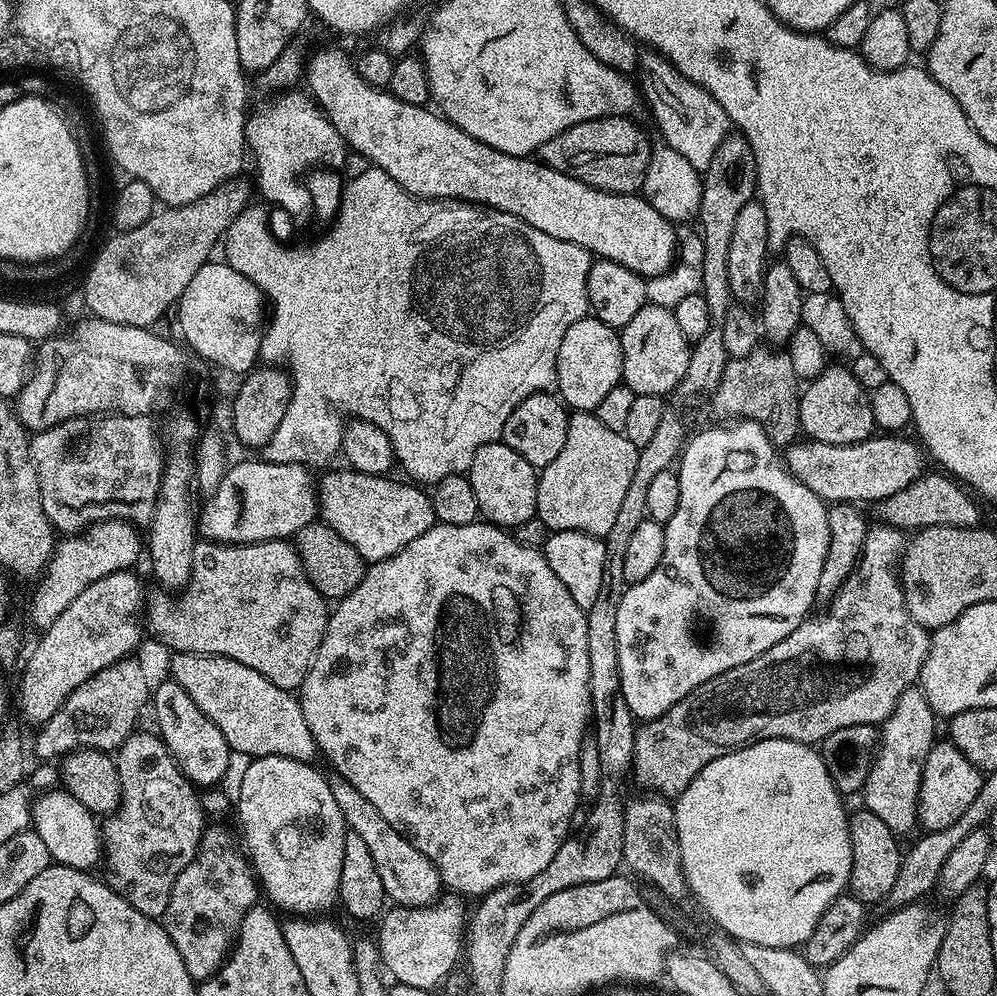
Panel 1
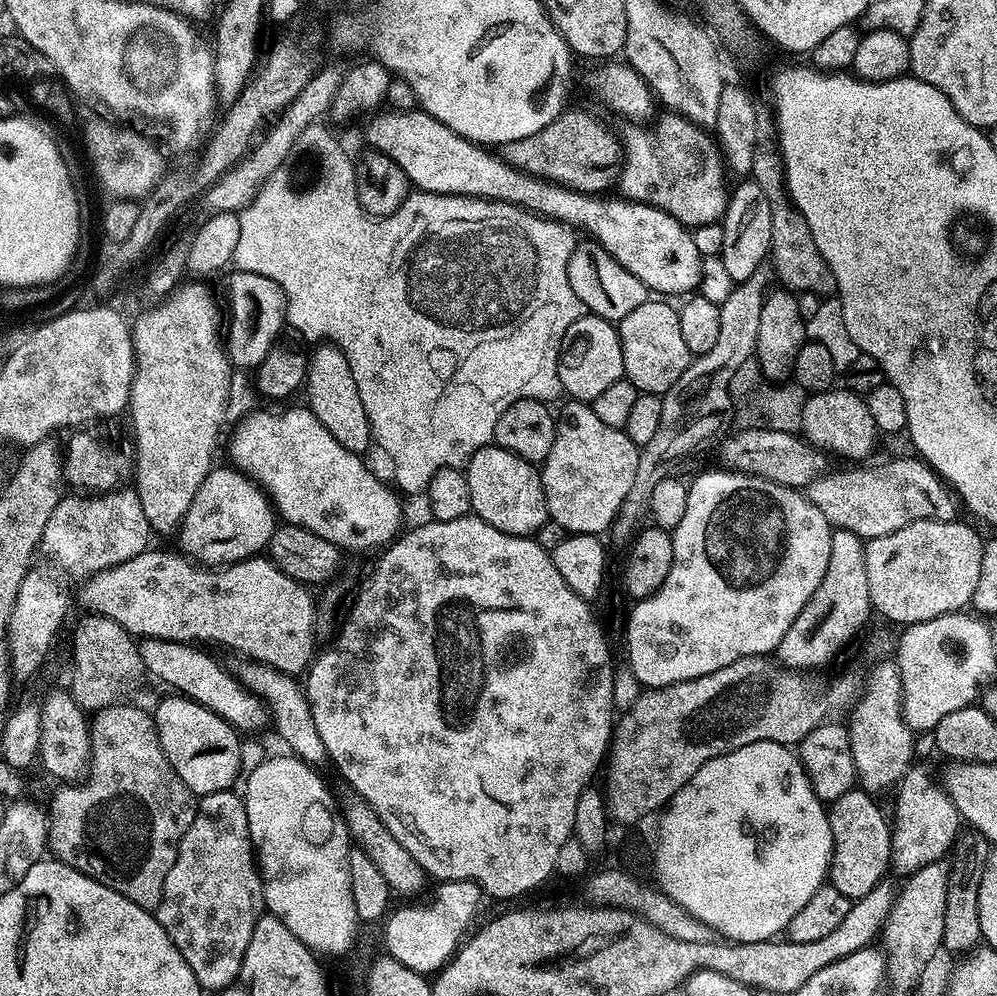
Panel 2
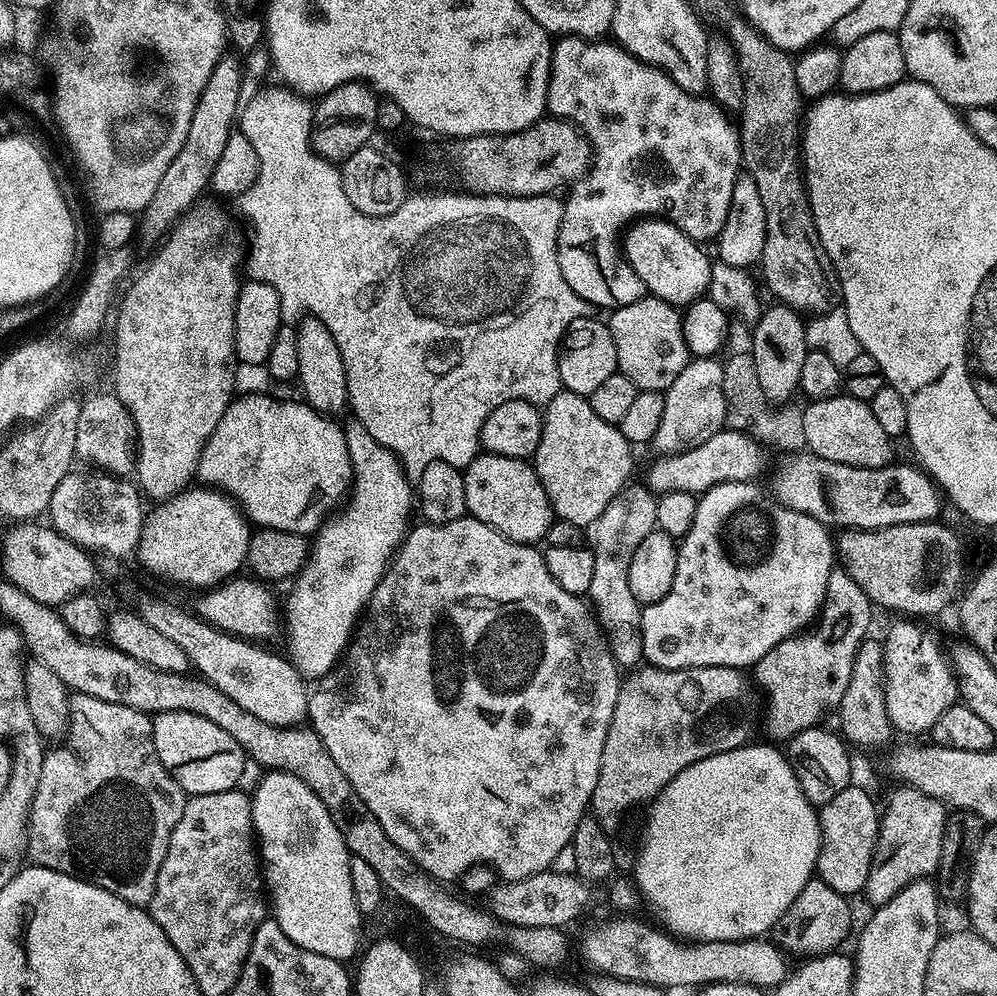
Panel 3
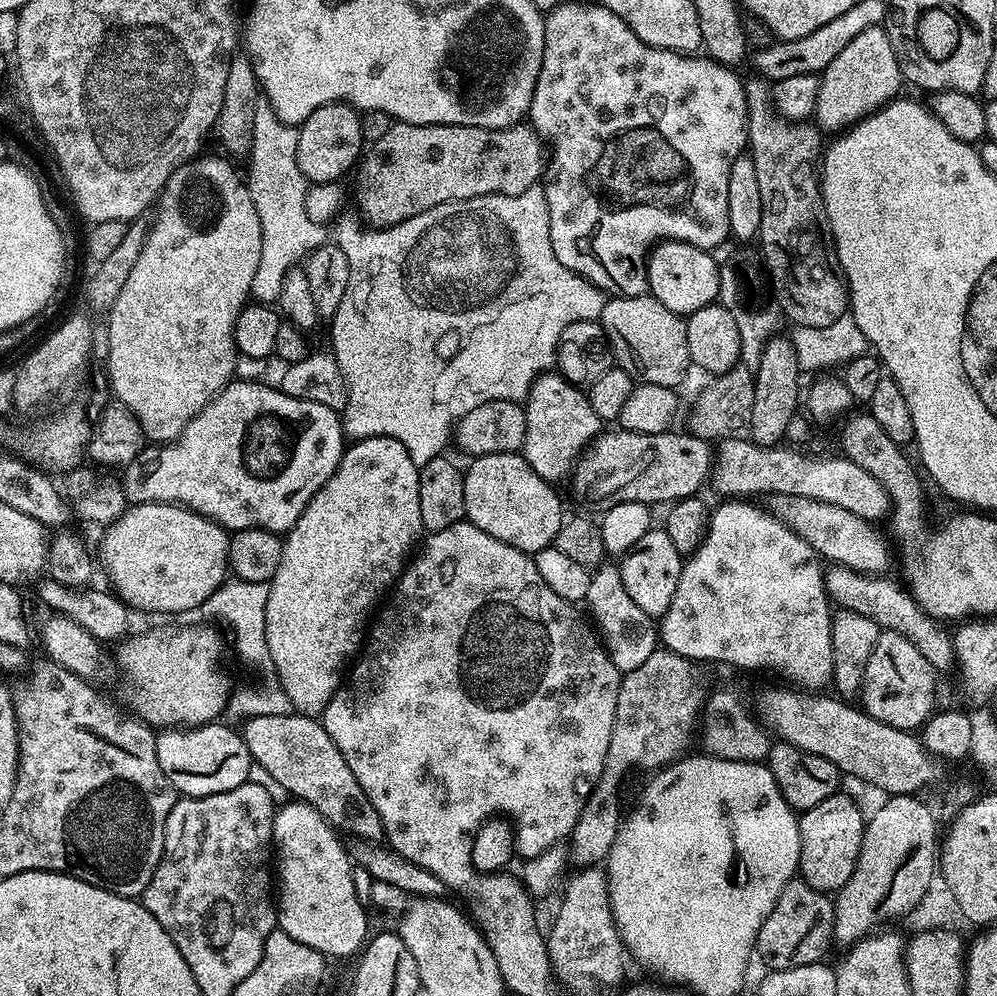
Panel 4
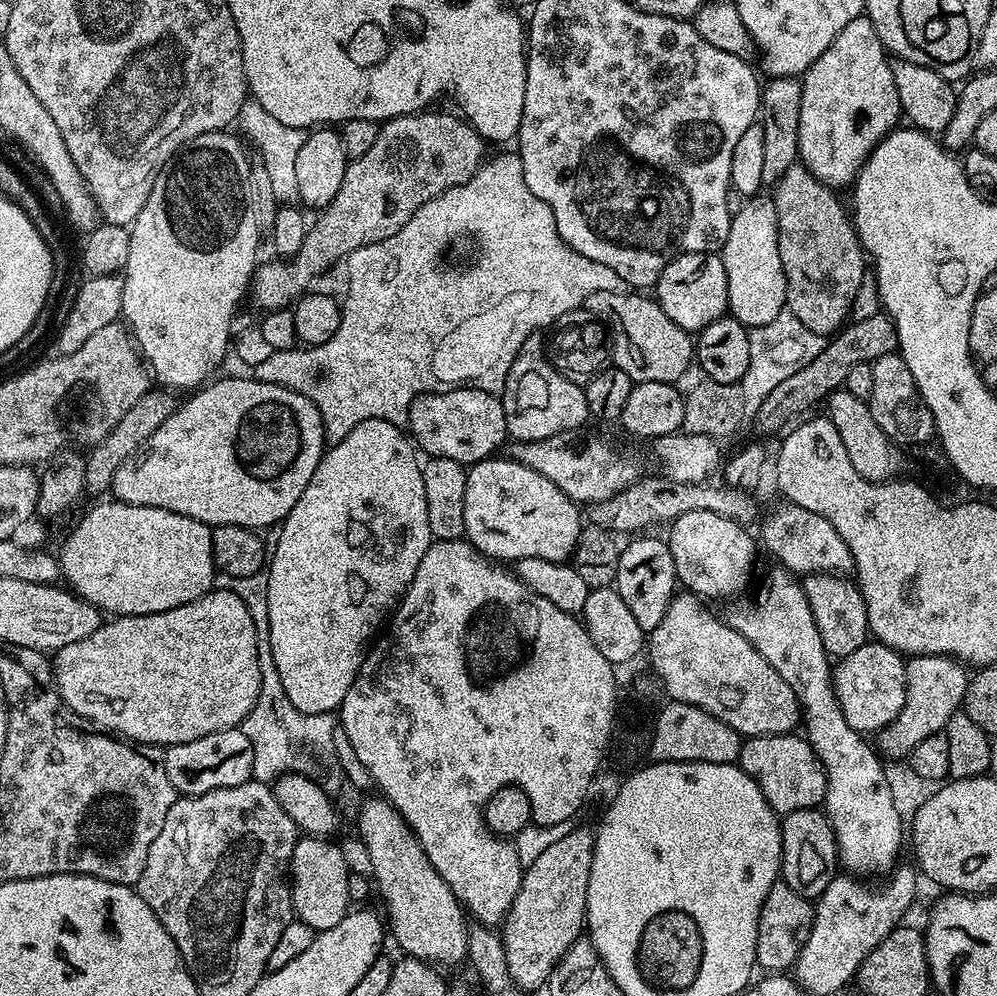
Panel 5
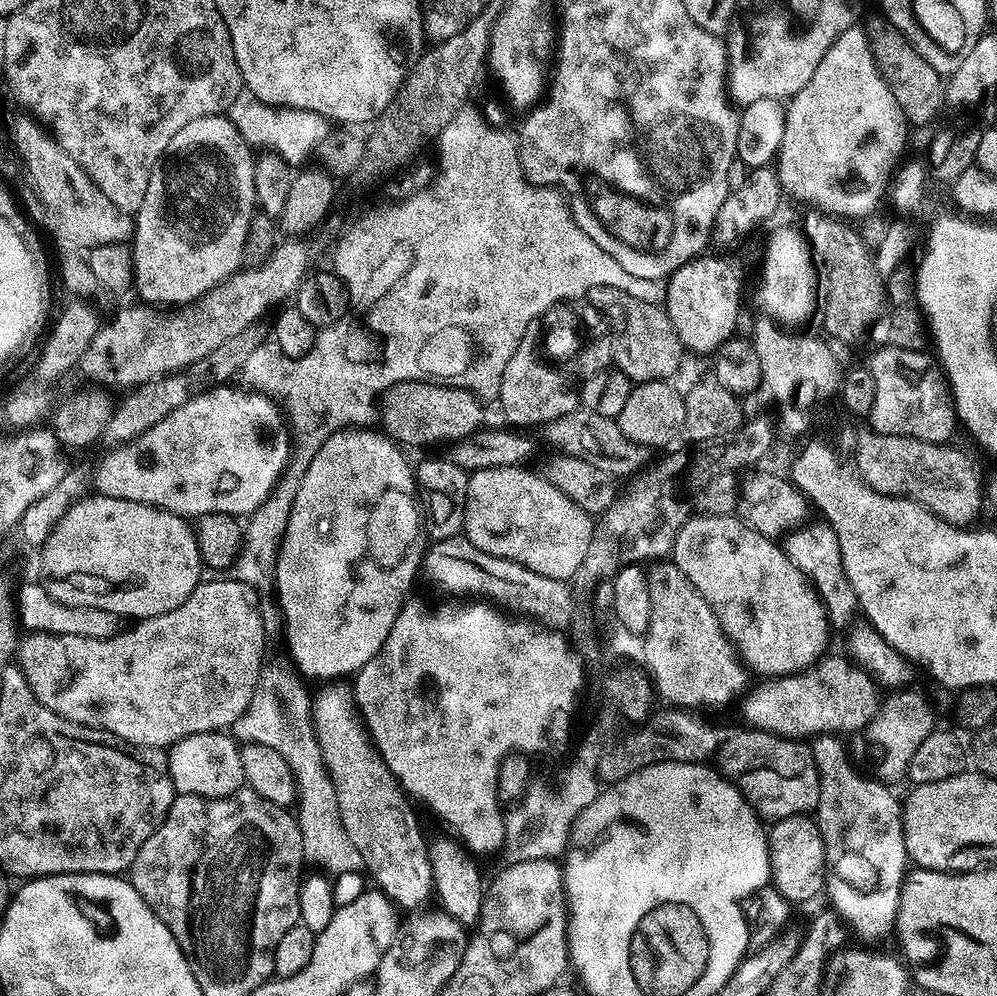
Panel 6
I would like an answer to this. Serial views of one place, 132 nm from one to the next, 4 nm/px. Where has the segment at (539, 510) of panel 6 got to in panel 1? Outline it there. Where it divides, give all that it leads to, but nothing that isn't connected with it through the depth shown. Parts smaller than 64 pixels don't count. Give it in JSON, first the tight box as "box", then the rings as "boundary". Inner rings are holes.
{"box":[467,442,538,530],"boundary":[[[503,442],[487,444],[474,454],[467,470],[470,486],[474,486],[474,498],[478,498],[480,516],[497,528],[515,530],[520,524],[536,516],[538,502],[538,470],[522,454],[510,450]]]}

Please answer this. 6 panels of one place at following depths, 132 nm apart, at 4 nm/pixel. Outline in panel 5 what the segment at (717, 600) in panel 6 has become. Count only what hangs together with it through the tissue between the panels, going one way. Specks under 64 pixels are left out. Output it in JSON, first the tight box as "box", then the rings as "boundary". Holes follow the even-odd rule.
{"box":[666,510,757,598],"boundary":[[[690,510],[690,514],[682,514],[679,518],[676,519],[667,529],[668,536],[666,535],[666,543],[668,545],[668,549],[670,550],[670,554],[674,558],[674,570],[676,571],[676,579],[679,581],[681,585],[687,591],[701,597],[701,598],[709,598],[708,596],[736,596],[739,597],[744,587],[748,584],[748,575],[752,572],[752,567],[756,564],[756,544],[757,541],[754,539],[752,541],[752,536],[747,527],[745,525],[739,524],[738,522],[734,522],[730,518],[722,518],[722,514],[714,514],[710,510]]]}

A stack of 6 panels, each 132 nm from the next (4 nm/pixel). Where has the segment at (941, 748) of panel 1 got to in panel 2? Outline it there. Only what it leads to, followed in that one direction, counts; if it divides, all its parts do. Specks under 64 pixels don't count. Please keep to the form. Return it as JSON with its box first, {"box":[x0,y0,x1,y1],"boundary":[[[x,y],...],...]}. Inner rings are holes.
{"box":[891,762,962,874],"boundary":[[[920,762],[900,779],[895,789],[896,820],[891,821],[892,864],[903,874],[911,874],[935,860],[945,859],[962,832],[960,812],[948,797],[945,785],[932,777],[932,772]],[[961,828],[961,829],[960,829]],[[948,852],[948,853],[947,853]]]}

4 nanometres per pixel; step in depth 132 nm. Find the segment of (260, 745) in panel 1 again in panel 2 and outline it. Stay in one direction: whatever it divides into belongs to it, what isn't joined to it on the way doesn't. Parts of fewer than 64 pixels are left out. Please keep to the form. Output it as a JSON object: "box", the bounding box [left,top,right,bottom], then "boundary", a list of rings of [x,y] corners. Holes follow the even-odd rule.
{"box":[139,638,270,733],"boundary":[[[144,638],[139,641],[140,657],[144,663],[145,671],[162,683],[172,687],[179,695],[184,695],[189,700],[196,701],[206,706],[212,713],[218,714],[224,721],[231,725],[239,733],[256,732],[270,722],[270,713],[265,702],[257,694],[251,692],[245,683],[236,680],[235,676],[201,647],[193,644],[178,643],[173,640]]]}

